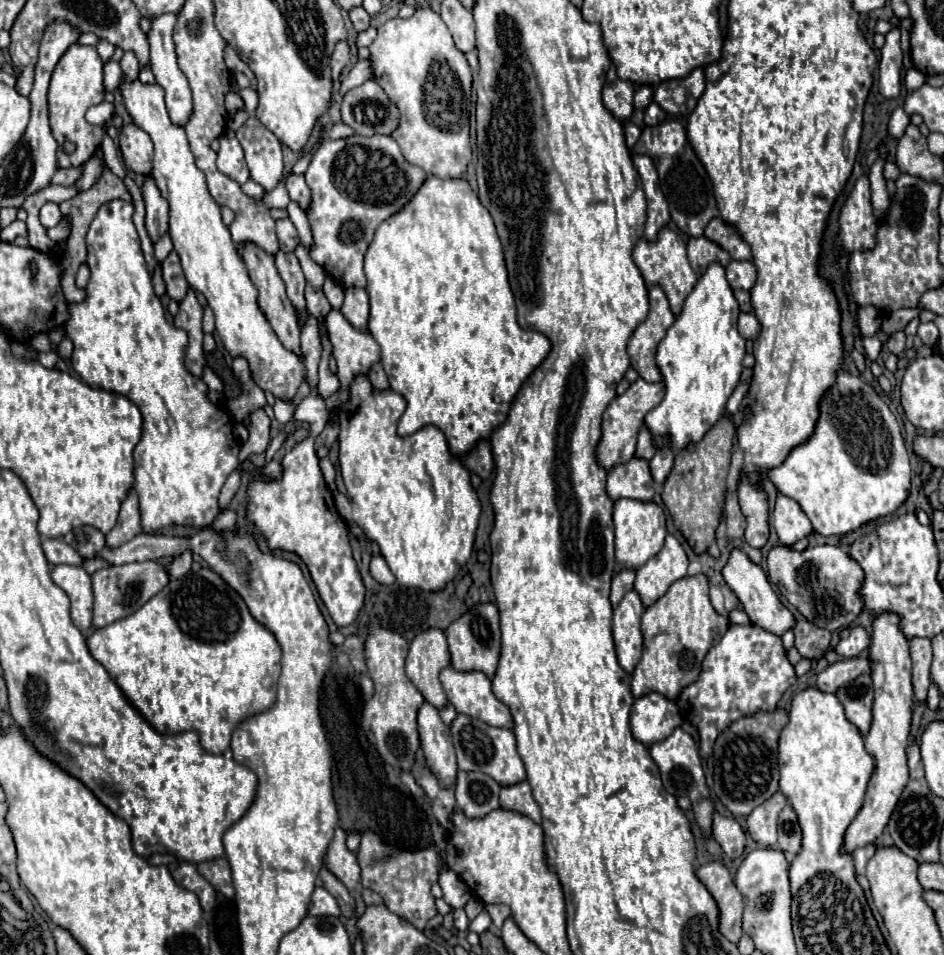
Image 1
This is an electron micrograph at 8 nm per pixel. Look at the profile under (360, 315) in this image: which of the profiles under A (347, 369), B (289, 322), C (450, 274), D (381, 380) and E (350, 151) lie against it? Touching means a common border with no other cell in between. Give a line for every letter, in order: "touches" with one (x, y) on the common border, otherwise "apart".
A: touches (350, 322)
B: apart
C: touches (369, 307)
D: apart
E: touches (354, 287)

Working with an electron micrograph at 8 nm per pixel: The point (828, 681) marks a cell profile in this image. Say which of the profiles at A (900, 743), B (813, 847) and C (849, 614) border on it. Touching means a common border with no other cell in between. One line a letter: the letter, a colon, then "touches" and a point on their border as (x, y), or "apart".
A: touches (869, 664)
B: touches (821, 690)
C: apart

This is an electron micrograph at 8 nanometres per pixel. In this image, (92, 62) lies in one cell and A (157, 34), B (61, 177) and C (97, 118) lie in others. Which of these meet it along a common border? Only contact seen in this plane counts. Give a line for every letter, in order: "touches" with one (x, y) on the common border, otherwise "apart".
A: apart
B: touches (71, 166)
C: touches (87, 111)

